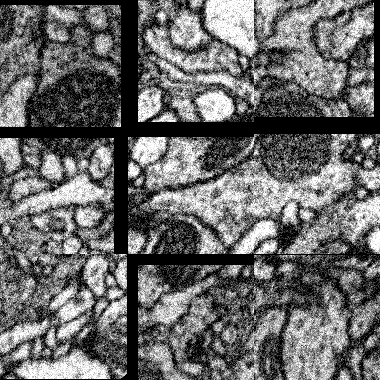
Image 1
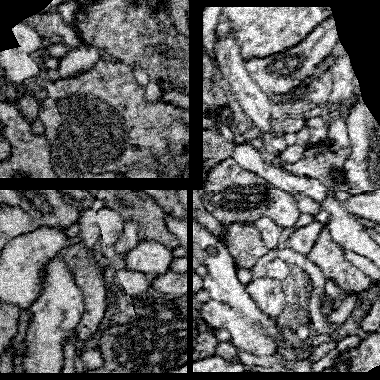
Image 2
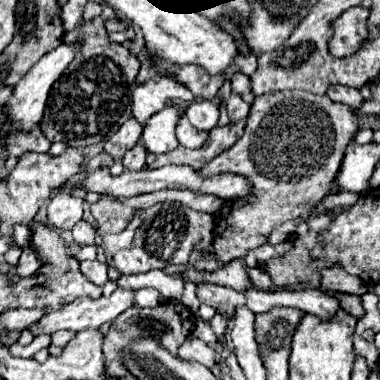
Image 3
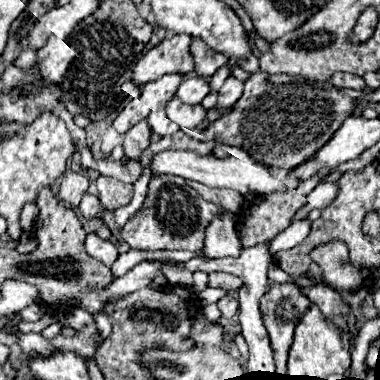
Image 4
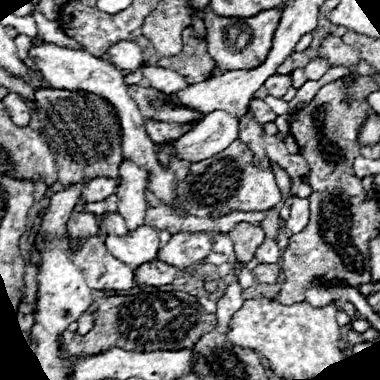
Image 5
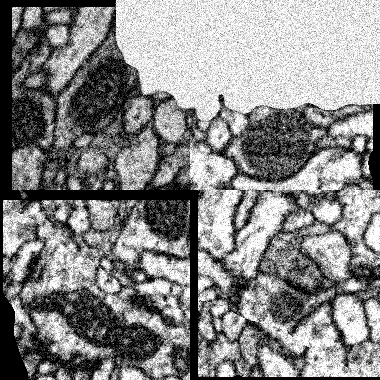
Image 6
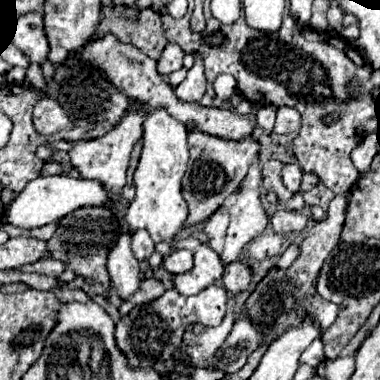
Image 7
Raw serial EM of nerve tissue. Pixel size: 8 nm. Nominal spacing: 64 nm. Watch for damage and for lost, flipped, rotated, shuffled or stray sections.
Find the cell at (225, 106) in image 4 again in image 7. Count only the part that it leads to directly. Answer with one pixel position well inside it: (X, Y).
(142, 245)

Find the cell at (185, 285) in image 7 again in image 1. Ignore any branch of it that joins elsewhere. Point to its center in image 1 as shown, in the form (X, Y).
(148, 149)

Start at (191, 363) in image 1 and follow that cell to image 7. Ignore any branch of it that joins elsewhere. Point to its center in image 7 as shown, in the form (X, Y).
(176, 8)

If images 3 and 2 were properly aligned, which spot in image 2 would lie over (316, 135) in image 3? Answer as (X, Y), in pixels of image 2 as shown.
(69, 112)

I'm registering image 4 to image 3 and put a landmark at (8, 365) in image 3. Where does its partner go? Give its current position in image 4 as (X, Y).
(17, 336)

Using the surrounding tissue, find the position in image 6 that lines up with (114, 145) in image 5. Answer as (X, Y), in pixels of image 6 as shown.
(245, 167)

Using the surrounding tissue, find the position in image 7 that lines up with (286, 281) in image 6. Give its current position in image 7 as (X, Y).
(97, 86)

